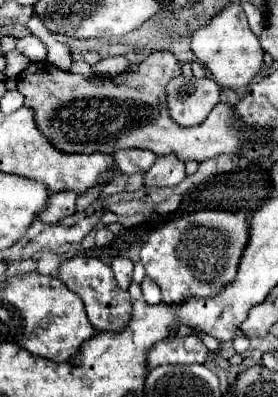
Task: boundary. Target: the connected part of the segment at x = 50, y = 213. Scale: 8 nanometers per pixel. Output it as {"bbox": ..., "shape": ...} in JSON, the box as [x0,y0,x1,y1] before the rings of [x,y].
{"bbox":[40,192,76,224],"shape":[[[54,192],[50,194],[50,204],[44,212],[44,216],[40,216],[42,222],[46,224],[54,224],[64,220],[66,216],[72,216],[76,212],[76,192]]]}

